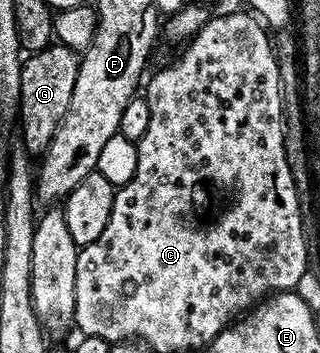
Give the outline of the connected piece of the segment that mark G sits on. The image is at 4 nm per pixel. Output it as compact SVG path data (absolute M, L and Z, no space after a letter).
M52 43L44 51L29 54L23 60L20 75L20 125L22 121L21 148L30 155L41 155L52 143L68 103L72 103L72 90L76 88L79 54L66 45Z

